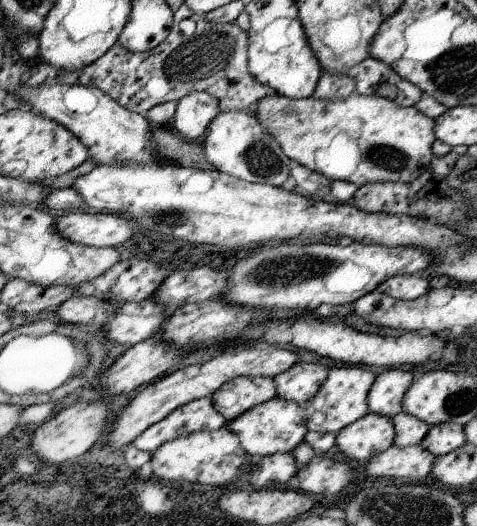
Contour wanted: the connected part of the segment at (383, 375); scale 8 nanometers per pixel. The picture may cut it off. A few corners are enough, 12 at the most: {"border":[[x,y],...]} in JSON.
{"border":[[377,371],[367,393],[367,413],[395,417],[415,375]]}

